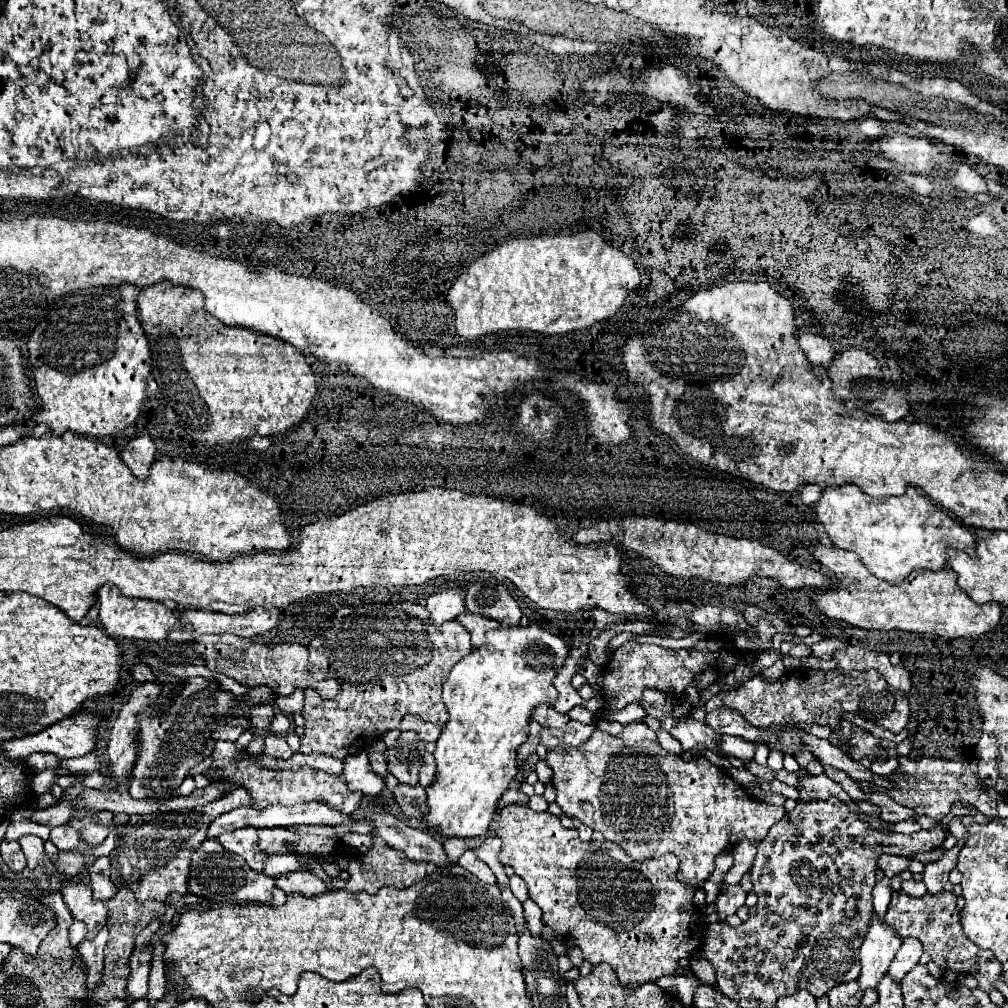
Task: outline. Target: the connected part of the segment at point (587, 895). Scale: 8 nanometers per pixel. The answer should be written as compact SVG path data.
M511 804L507 808L501 810L501 816L499 816L499 838L503 840L503 850L501 850L501 864L509 864L517 876L521 876L529 888L529 898L533 902L537 902L537 906L543 910L543 924L547 924L555 934L563 936L565 940L573 940L575 946L579 946L583 950L583 956L587 962L591 964L599 964L599 962L607 962L613 966L613 970L617 972L619 976L619 982L623 988L639 988L643 986L645 982L655 982L657 978L661 976L673 976L675 970L679 968L679 960L683 958L693 958L695 952L701 948L701 940L703 940L703 932L707 930L707 916L693 904L693 894L695 894L695 886L687 886L683 882L677 880L677 864L679 860L675 860L673 854L665 854L661 858L649 858L649 860L643 860L643 862L635 862L621 846L617 846L615 842L607 842L607 840L601 840L601 842L595 842L595 846L591 848L589 842L581 842L579 836L577 836L577 830L575 828L565 828L559 820L559 816L553 816L549 812L535 812L531 810L529 806L523 806L523 804Z

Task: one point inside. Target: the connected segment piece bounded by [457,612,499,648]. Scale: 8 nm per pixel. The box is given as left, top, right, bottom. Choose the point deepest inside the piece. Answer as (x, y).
(477, 625)

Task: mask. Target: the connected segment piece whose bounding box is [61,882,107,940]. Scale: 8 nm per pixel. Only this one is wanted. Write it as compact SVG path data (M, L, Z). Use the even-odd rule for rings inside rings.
M81 882L65 884L61 888L61 894L63 894L73 918L87 924L87 938L89 940L95 938L107 920L105 904L93 900L91 888L87 884L81 884Z

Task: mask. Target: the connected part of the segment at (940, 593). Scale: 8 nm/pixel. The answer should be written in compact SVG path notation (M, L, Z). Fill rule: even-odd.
M817 546L813 548L813 556L823 562L823 566L827 566L839 580L835 590L813 596L813 602L829 618L837 618L867 630L907 630L947 638L979 638L993 632L1001 620L1001 604L975 604L967 592L959 588L957 576L951 568L939 572L915 570L899 586L893 586L875 578L859 560L859 556L855 556L855 552Z

